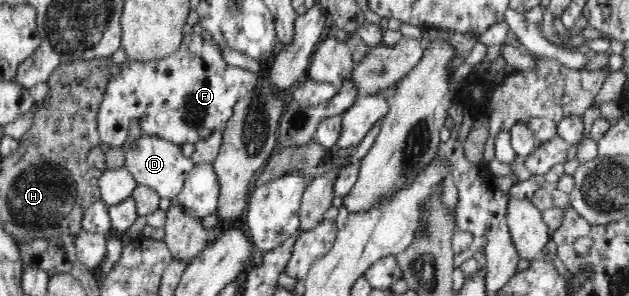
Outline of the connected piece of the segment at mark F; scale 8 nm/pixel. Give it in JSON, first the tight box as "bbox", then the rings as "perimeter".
{"bbox":[98,33,260,148],"perimeter":[[[191,33],[184,36],[181,47],[175,53],[152,64],[133,60],[123,62],[121,72],[107,84],[106,94],[99,105],[98,134],[103,147],[119,148],[125,145],[131,118],[138,120],[142,135],[157,135],[179,146],[185,143],[195,145],[215,132],[222,132],[234,113],[234,107],[257,85],[260,74],[230,66],[221,54],[221,47],[215,41],[203,40],[199,34]]]}

